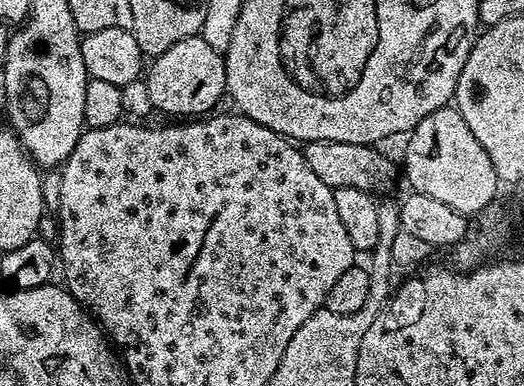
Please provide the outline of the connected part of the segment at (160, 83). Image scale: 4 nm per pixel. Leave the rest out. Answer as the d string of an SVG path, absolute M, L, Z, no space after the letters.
M200 36L179 40L179 44L171 44L167 52L148 63L143 80L147 84L147 92L151 92L154 111L182 114L180 117L185 120L208 115L214 109L212 106L227 94L222 51L211 48L211 44L207 44L207 40Z

